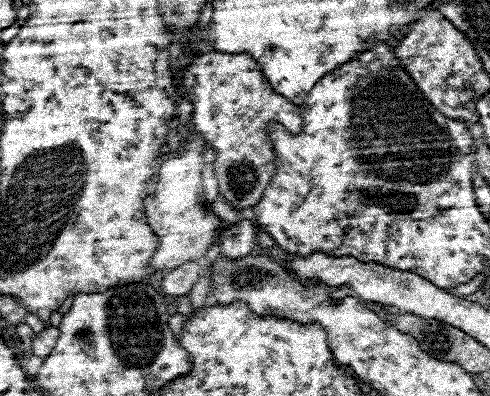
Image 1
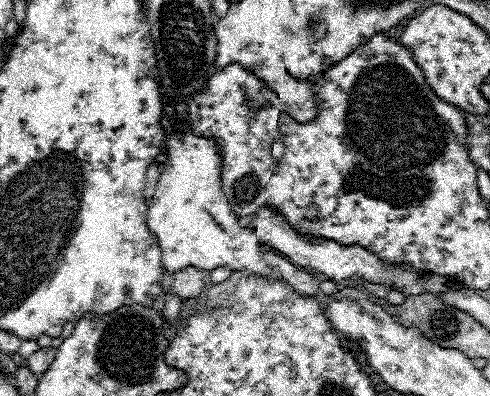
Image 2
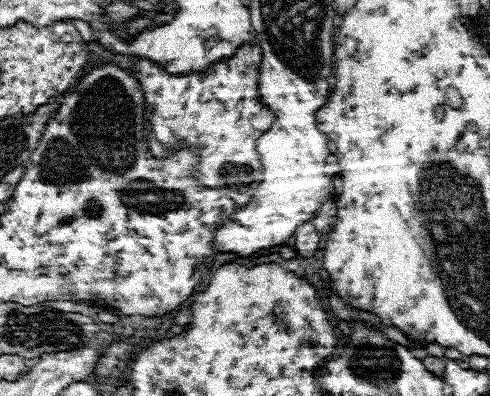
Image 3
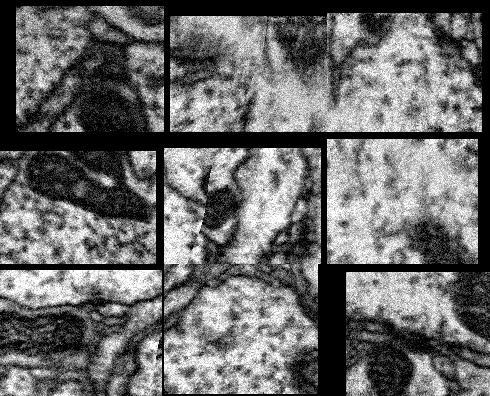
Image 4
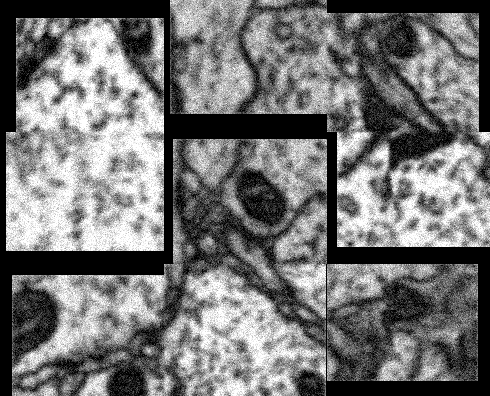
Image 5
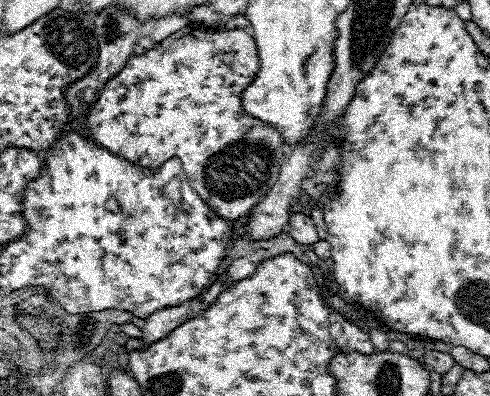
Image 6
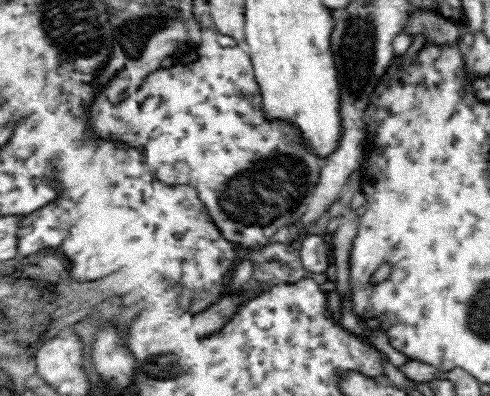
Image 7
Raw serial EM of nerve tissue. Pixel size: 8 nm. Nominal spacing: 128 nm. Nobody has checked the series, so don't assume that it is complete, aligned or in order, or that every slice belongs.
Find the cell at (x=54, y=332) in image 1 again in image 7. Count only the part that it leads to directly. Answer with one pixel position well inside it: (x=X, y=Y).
(x=443, y=389)

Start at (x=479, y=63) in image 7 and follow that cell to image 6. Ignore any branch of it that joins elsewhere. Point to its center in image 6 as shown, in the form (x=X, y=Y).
(x=482, y=17)

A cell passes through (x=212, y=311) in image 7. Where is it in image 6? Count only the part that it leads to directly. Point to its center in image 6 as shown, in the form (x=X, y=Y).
(x=163, y=322)

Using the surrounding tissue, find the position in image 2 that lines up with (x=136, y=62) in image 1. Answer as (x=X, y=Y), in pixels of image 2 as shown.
(x=133, y=76)

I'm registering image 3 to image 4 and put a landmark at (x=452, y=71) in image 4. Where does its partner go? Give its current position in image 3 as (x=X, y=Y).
(x=458, y=40)

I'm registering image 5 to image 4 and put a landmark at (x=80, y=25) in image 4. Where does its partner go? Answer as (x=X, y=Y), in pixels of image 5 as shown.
(x=393, y=46)

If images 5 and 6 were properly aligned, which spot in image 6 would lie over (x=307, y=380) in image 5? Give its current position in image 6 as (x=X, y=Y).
(x=171, y=379)

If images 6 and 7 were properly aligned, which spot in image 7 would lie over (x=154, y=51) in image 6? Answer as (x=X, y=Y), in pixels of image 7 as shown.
(x=165, y=68)

